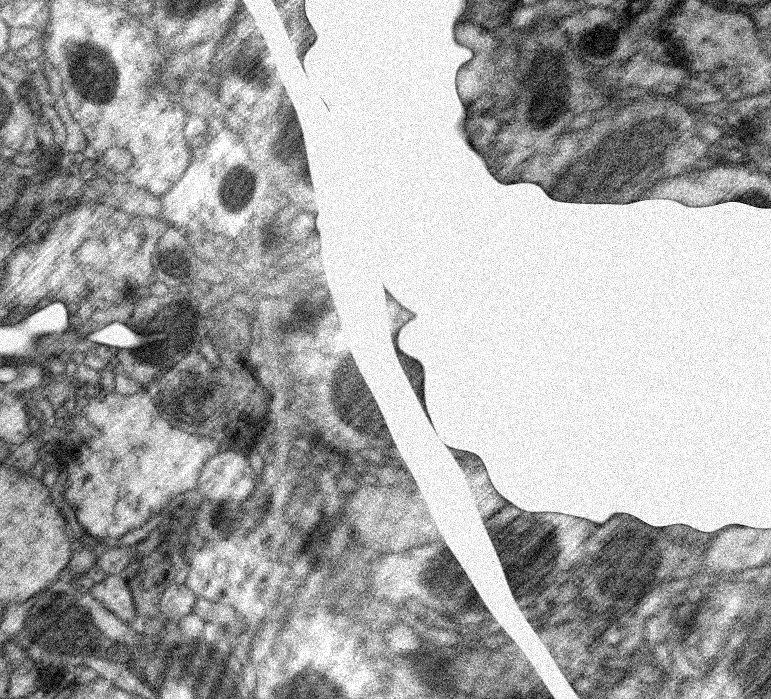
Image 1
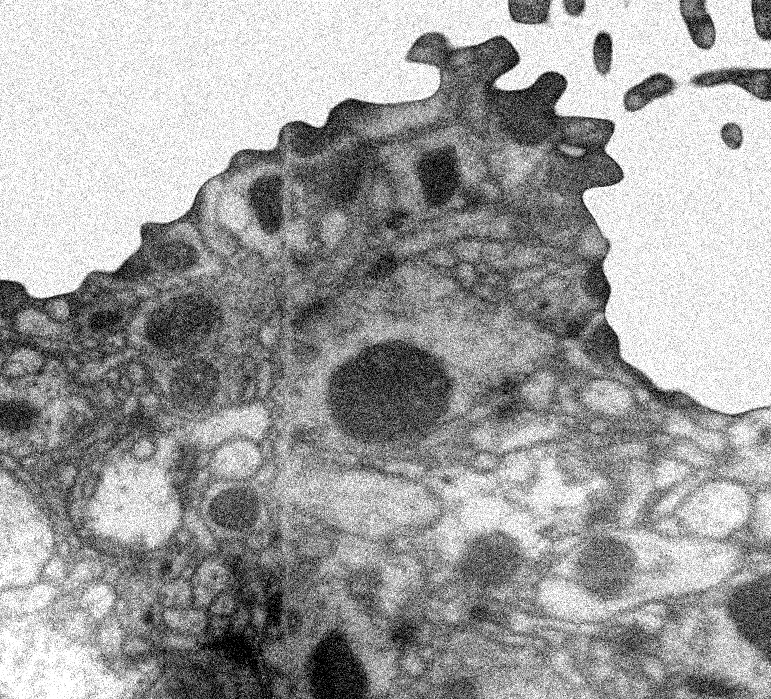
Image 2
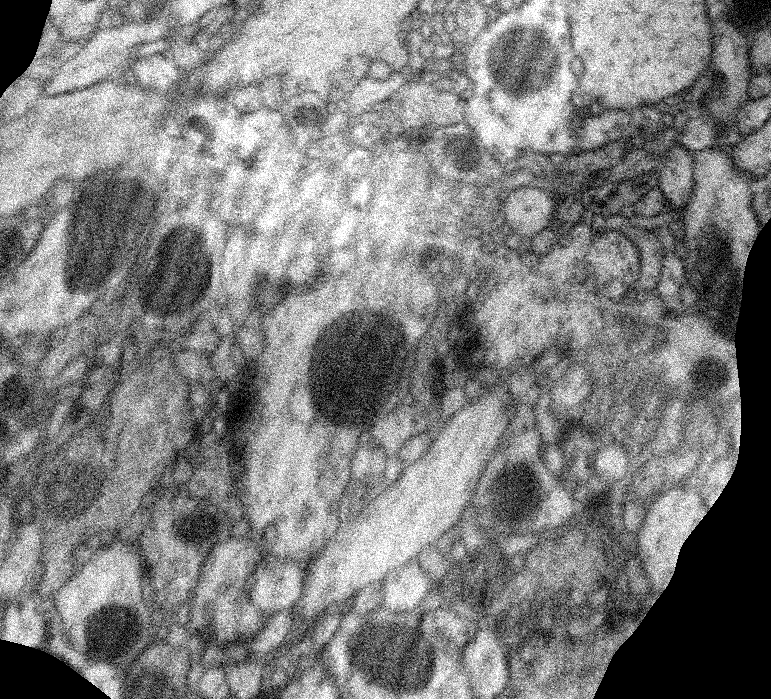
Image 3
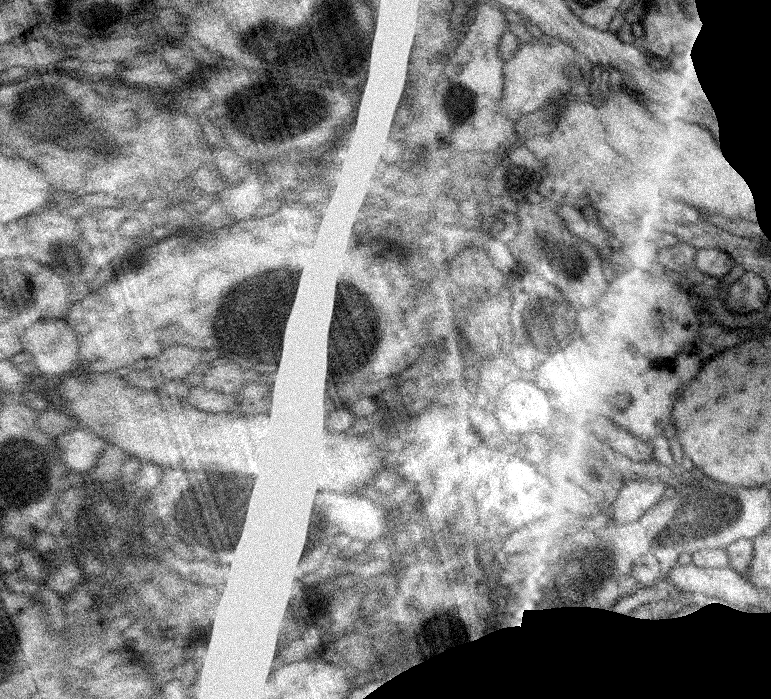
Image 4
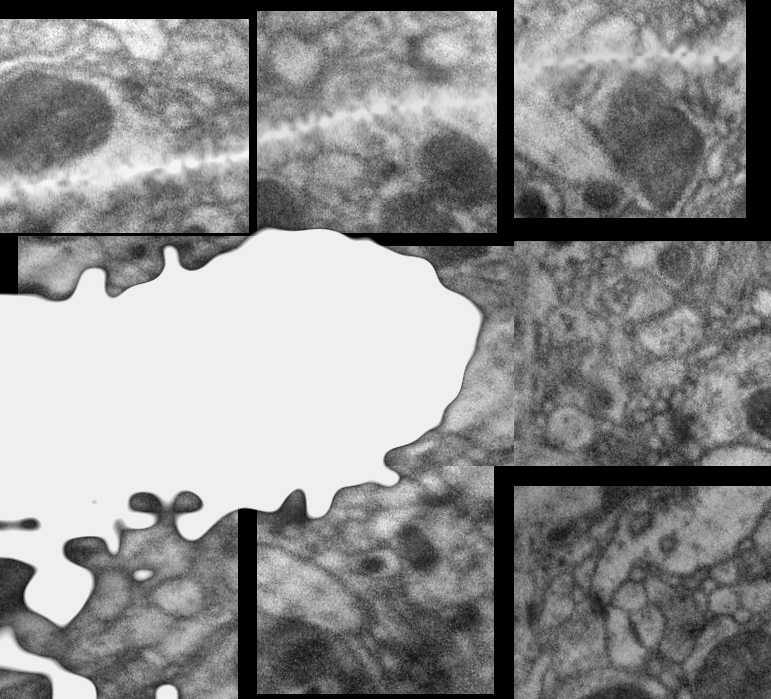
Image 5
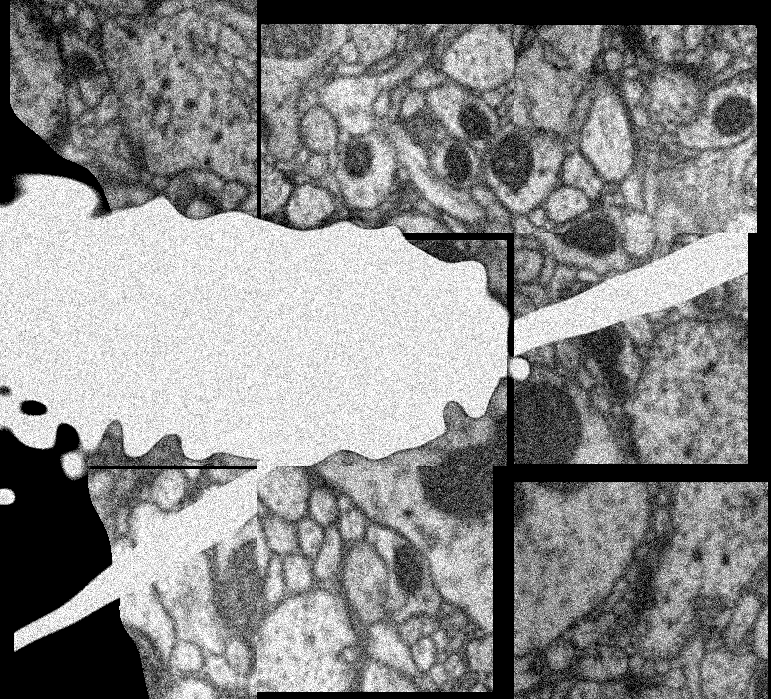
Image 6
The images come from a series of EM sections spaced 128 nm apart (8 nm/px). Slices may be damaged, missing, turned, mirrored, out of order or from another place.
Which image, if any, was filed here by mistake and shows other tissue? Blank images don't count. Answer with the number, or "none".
6

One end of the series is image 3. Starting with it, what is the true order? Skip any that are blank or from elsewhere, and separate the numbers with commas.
3, 4, 1, 2, 5

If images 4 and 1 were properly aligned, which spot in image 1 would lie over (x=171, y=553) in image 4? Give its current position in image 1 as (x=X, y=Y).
(x=559, y=597)

